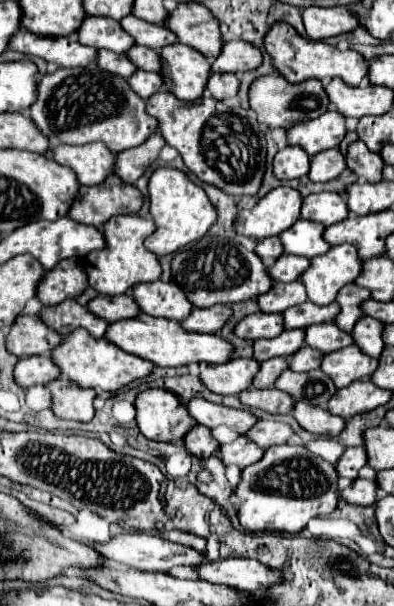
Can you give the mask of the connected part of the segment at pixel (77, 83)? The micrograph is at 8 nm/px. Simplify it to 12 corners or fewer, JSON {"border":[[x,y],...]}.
{"border":[[95,66],[39,80],[29,114],[51,146],[115,154],[159,124],[125,78]]}

